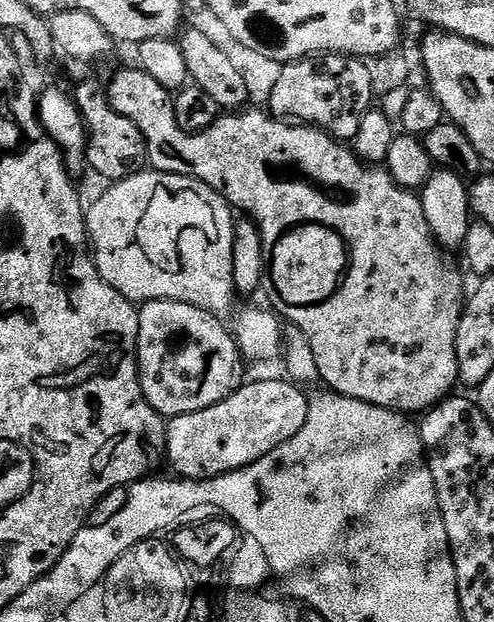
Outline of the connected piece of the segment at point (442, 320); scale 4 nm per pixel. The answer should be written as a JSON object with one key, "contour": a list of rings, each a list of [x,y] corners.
{"contour":[[[139,67],[124,68],[112,81],[106,84],[109,104],[113,110],[124,118],[128,118],[138,126],[145,139],[148,151],[147,163],[155,171],[179,176],[192,176],[206,186],[210,186],[237,213],[251,220],[260,232],[262,246],[262,262],[264,263],[263,295],[268,295],[271,311],[283,318],[289,325],[296,327],[306,336],[310,349],[314,352],[318,374],[321,381],[331,391],[342,394],[346,398],[354,398],[358,402],[373,404],[379,408],[388,408],[401,414],[423,414],[429,408],[435,408],[457,387],[458,354],[456,353],[456,335],[460,315],[464,313],[466,288],[460,272],[447,260],[439,244],[432,239],[432,231],[426,222],[424,207],[419,195],[407,188],[399,188],[388,171],[380,166],[369,166],[356,155],[347,143],[327,136],[320,128],[310,128],[307,124],[289,122],[279,119],[267,111],[248,112],[240,110],[235,114],[221,114],[206,130],[187,132],[178,126],[174,118],[174,100],[169,89],[162,87],[150,74],[141,72]]]}

